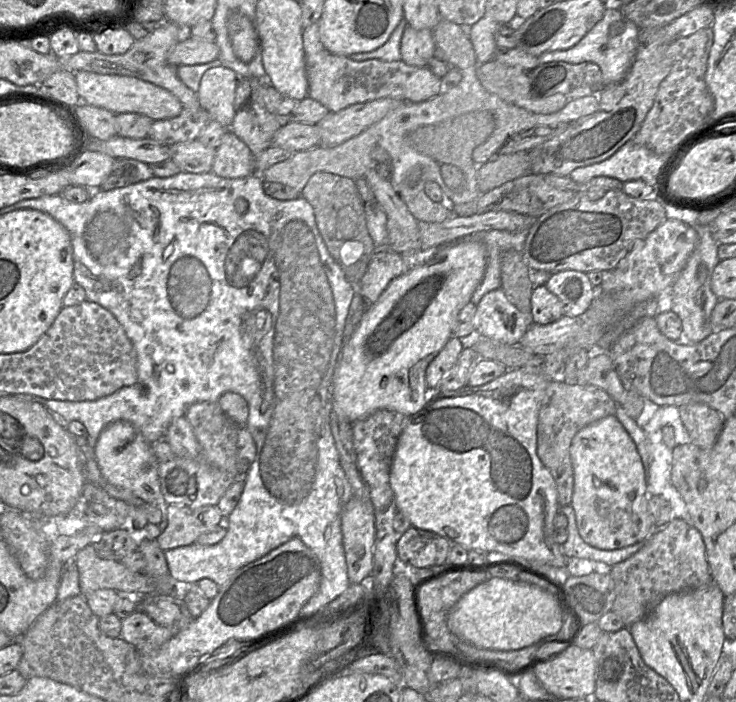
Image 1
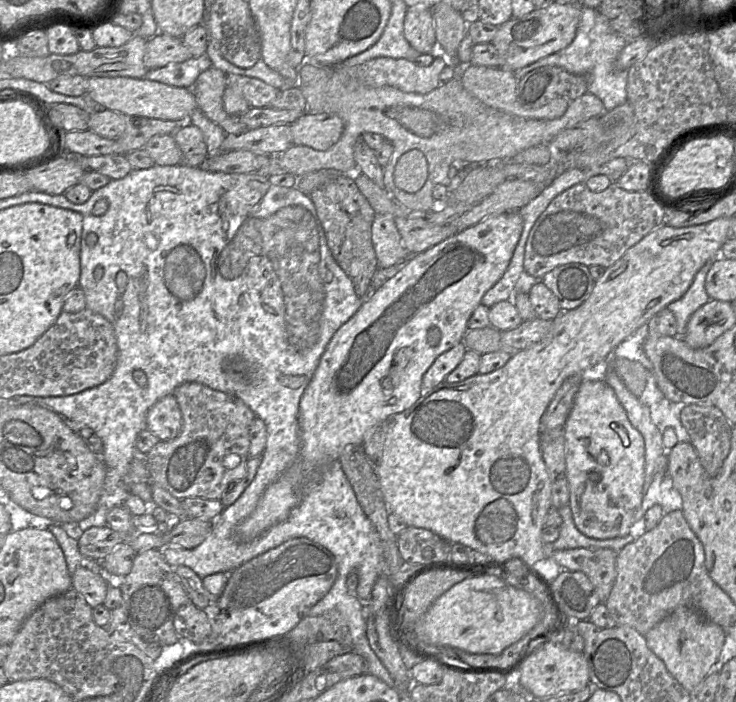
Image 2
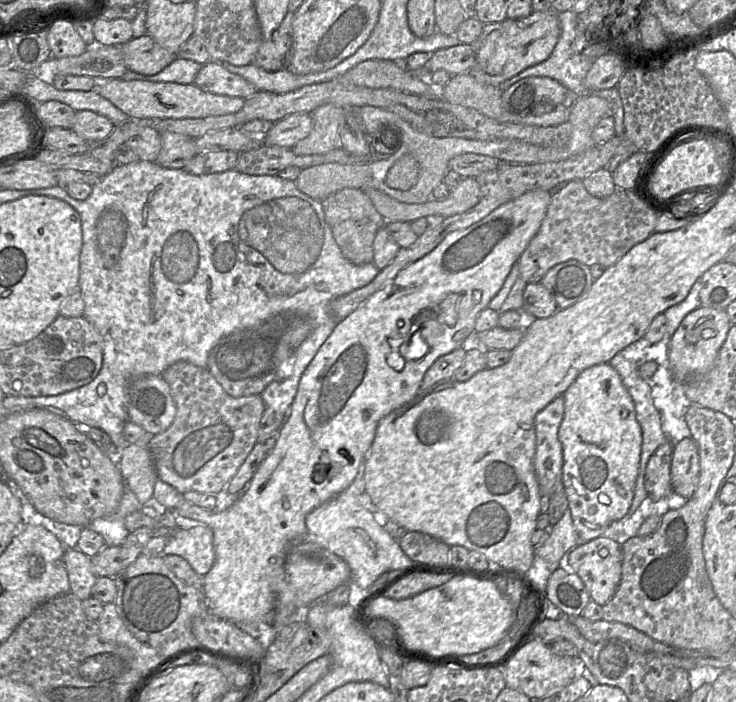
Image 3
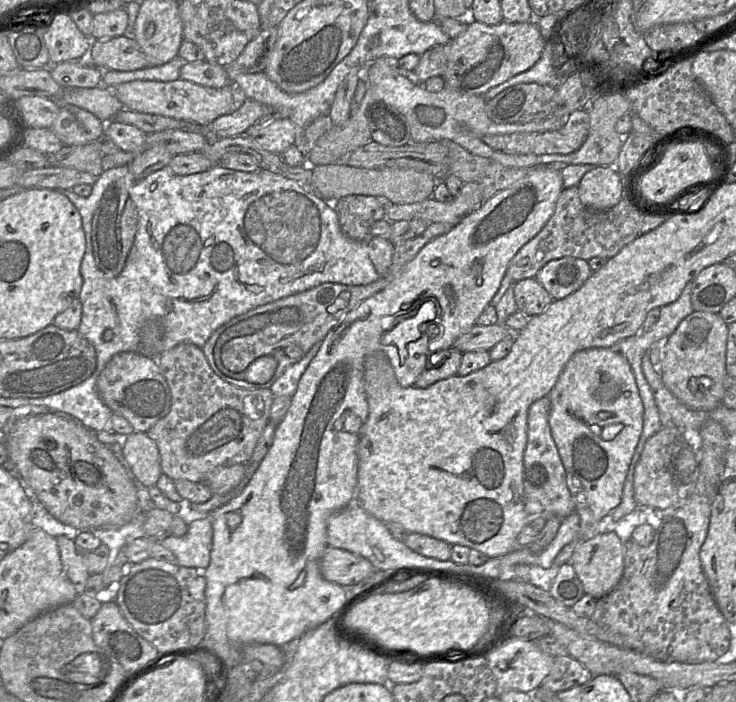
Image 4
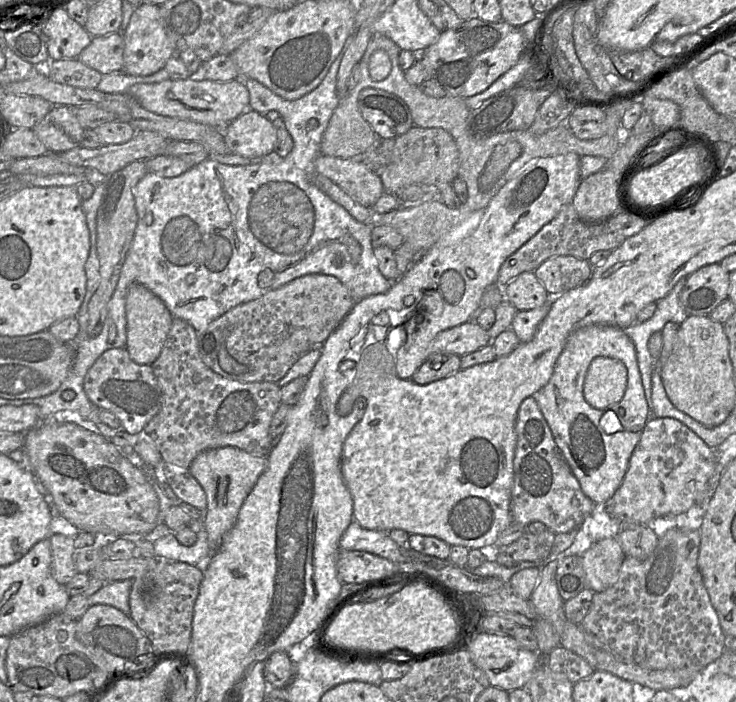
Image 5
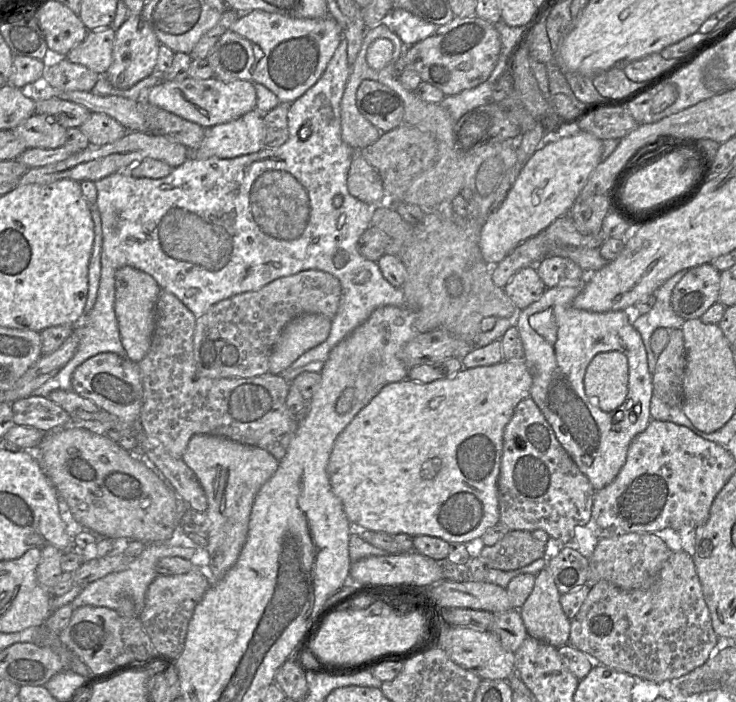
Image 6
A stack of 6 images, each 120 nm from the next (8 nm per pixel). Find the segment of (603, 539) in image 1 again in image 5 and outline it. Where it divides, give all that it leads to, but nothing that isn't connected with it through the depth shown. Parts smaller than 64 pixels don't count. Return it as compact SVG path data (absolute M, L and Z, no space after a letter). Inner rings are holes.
M593 325L576 330L569 336L563 351L558 357L550 380L532 397L534 397L538 403L550 427L554 441L569 465L573 475L578 480L581 490L596 506L602 506L614 495L621 485L628 469L630 457L641 438L647 421L652 417L645 398L636 349L633 342L622 329L617 327ZM596 357L609 357L620 360L626 366L628 376L627 388L622 400L602 410L589 405L583 395L586 373L592 360ZM608 411L614 412L619 418L622 425L621 431L614 434L607 434L603 430L601 419Z

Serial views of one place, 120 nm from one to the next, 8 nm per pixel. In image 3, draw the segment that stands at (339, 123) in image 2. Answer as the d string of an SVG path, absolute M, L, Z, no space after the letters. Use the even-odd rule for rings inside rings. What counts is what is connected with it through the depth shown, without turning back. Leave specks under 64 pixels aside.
M310 113L292 114L270 125L263 144L291 149L309 135L311 128Z

